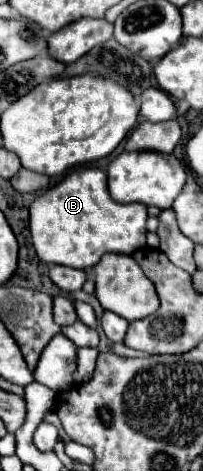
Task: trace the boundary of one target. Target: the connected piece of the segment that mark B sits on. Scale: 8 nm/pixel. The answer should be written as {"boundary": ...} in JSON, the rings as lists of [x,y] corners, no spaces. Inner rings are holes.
{"boundary":[[[99,167],[73,169],[55,187],[37,195],[31,203],[29,229],[35,251],[43,263],[93,267],[105,253],[131,255],[145,247],[147,207],[141,203],[115,203],[107,191],[107,173]]]}

